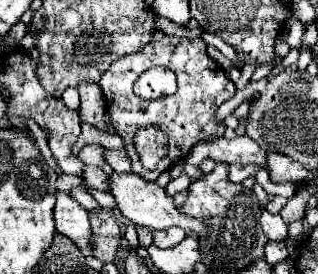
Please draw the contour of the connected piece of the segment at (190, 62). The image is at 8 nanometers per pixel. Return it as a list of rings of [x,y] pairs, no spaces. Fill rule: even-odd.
[[[165,36],[160,41],[151,41],[140,49],[139,53],[127,55],[127,57],[115,61],[109,67],[109,71],[103,73],[99,87],[101,87],[105,101],[107,101],[111,127],[123,139],[125,151],[131,159],[132,172],[149,182],[155,182],[161,173],[171,169],[171,165],[175,165],[185,155],[189,155],[191,147],[197,141],[207,139],[211,135],[223,137],[225,127],[215,123],[215,111],[221,103],[225,103],[227,99],[231,99],[235,95],[235,85],[225,75],[225,71],[207,55],[205,43],[199,37],[189,39]],[[155,65],[163,65],[163,67],[171,69],[177,75],[179,87],[177,87],[175,95],[157,99],[157,101],[143,101],[133,93],[133,83],[137,81],[143,71],[147,71]],[[153,121],[157,125],[161,123],[161,129],[165,129],[169,135],[169,155],[159,162],[155,171],[147,171],[143,168],[133,145],[133,131],[139,125],[149,125]]]

